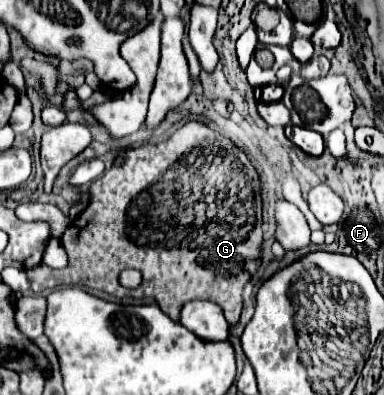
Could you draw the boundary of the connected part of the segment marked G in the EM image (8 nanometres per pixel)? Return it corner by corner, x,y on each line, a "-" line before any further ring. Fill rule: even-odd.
187,120
171,138
127,150
121,166
111,166
109,172
91,182
89,196
91,202
85,212
63,232
69,266
63,270
51,270
47,264
29,268
27,278
33,292
51,290
55,286
87,286
117,298
149,296
173,322
179,322
183,304
191,300
211,300
223,308
229,330
239,324
243,308
241,294
261,264
263,244
261,182
243,148
201,120
-
123,268
141,270
143,284
135,290
123,288
117,282

